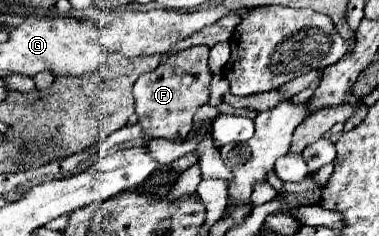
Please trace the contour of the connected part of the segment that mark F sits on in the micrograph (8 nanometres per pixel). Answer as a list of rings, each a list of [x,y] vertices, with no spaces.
[[[197,45],[185,51],[179,51],[169,57],[169,61],[155,71],[137,79],[133,93],[135,93],[135,111],[139,115],[139,123],[143,133],[149,137],[163,137],[163,139],[191,139],[193,131],[193,115],[197,107],[209,101],[209,83],[211,83],[211,69],[207,65],[209,47]]]

